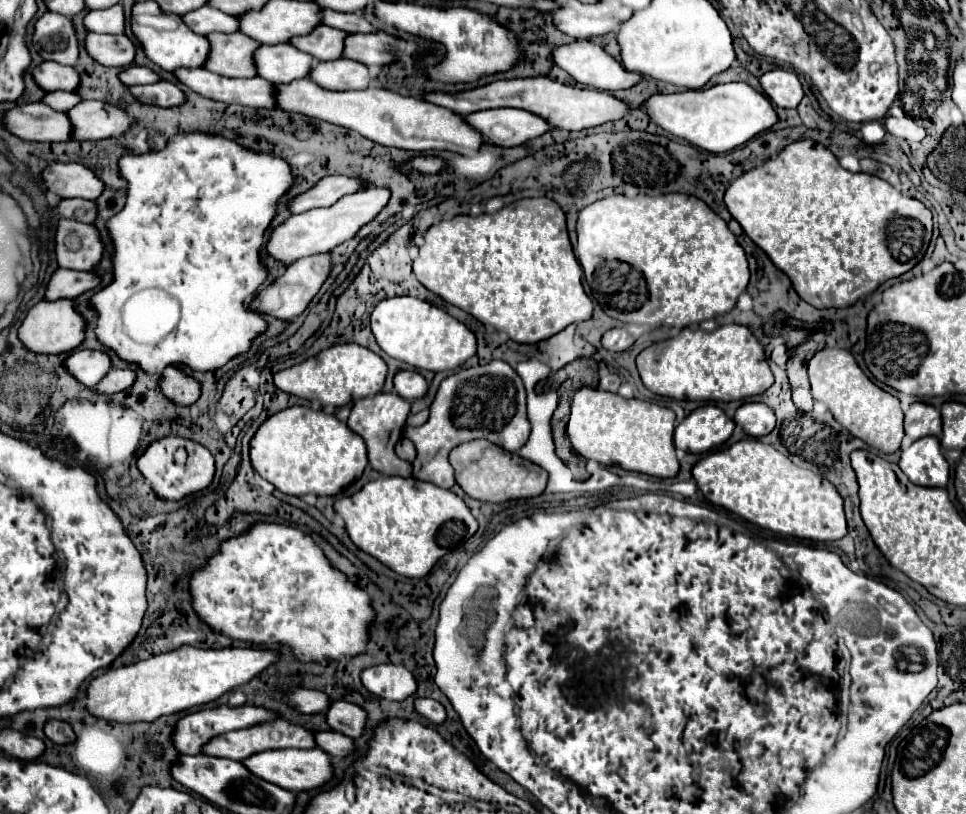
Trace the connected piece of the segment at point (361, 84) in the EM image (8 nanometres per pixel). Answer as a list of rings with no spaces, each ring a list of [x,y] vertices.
[[[347,58],[319,62],[311,68],[309,78],[325,90],[365,90],[371,82],[369,68]]]

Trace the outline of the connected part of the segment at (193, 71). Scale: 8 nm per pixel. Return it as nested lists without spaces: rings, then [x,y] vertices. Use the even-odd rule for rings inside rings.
[[[177,68],[173,70],[173,74],[181,84],[211,100],[219,100],[225,104],[241,104],[251,108],[275,106],[273,84],[265,82],[263,78],[233,80],[217,76],[205,68]]]

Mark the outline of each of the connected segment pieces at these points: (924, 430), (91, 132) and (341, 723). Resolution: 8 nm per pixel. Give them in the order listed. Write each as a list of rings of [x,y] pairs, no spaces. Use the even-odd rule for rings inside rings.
[[[915,402],[905,414],[905,434],[913,440],[923,436],[941,436],[941,414],[925,402]]]
[[[81,100],[65,112],[73,124],[73,140],[103,140],[129,130],[129,116],[115,106],[95,100]]]
[[[331,700],[325,712],[325,720],[335,732],[341,732],[349,738],[359,738],[365,728],[367,714],[357,704],[345,700]]]

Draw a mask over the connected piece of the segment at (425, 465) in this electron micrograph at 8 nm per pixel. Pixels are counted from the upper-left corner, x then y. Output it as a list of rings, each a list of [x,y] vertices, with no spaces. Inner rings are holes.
[[[491,360],[485,366],[461,368],[459,372],[447,376],[439,386],[433,404],[429,406],[429,420],[423,426],[407,426],[403,430],[417,450],[413,476],[441,488],[451,488],[455,484],[455,476],[447,460],[449,452],[455,446],[477,438],[485,438],[509,452],[519,452],[531,434],[525,398],[525,386],[519,374],[503,360]]]

